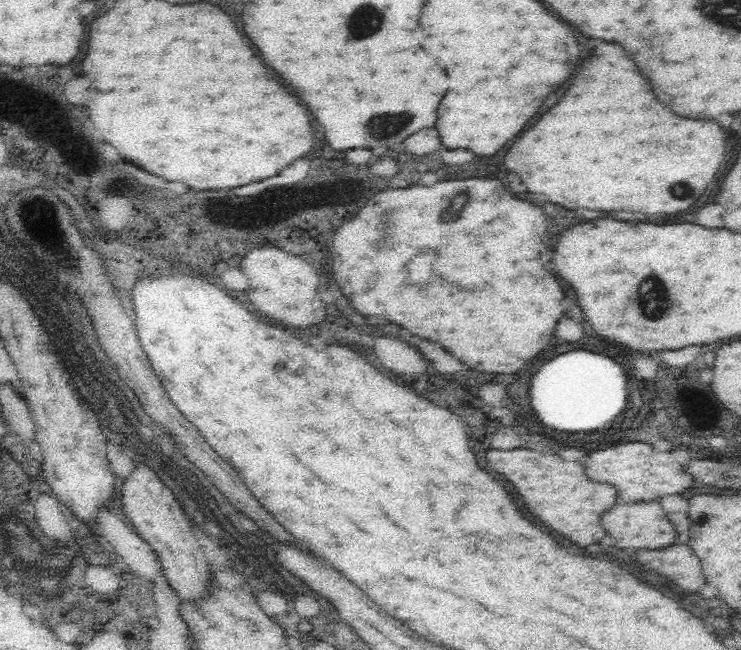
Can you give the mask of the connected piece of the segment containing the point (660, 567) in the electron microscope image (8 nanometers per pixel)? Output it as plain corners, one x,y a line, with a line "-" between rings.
670,545
660,550
637,550
638,562
670,580
684,590
698,590
704,584
700,562
688,546

